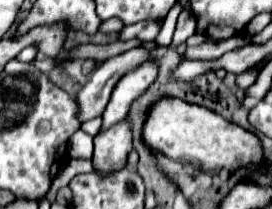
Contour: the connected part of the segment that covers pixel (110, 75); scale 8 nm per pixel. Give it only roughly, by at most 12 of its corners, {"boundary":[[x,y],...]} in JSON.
{"boundary":[[132,48],[92,70],[78,92],[78,120],[102,116],[114,84],[146,60]]}

